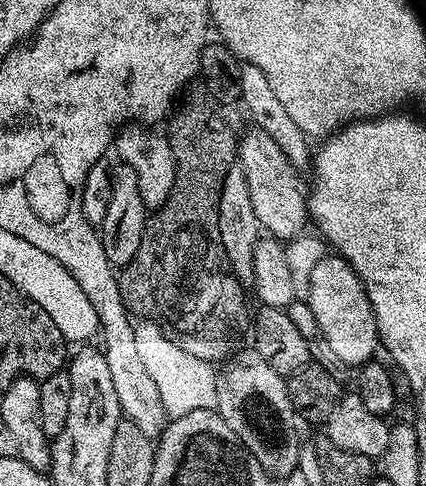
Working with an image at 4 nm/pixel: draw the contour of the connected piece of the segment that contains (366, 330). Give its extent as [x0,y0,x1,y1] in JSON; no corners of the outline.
[308,255,379,367]

